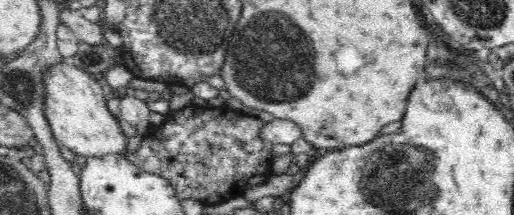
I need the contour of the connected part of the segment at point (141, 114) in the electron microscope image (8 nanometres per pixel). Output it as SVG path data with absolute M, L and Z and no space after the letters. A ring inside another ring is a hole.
M120 93L120 117L137 129L136 136L128 141L128 152L135 153L149 133L149 107L147 102L137 99L134 95Z

